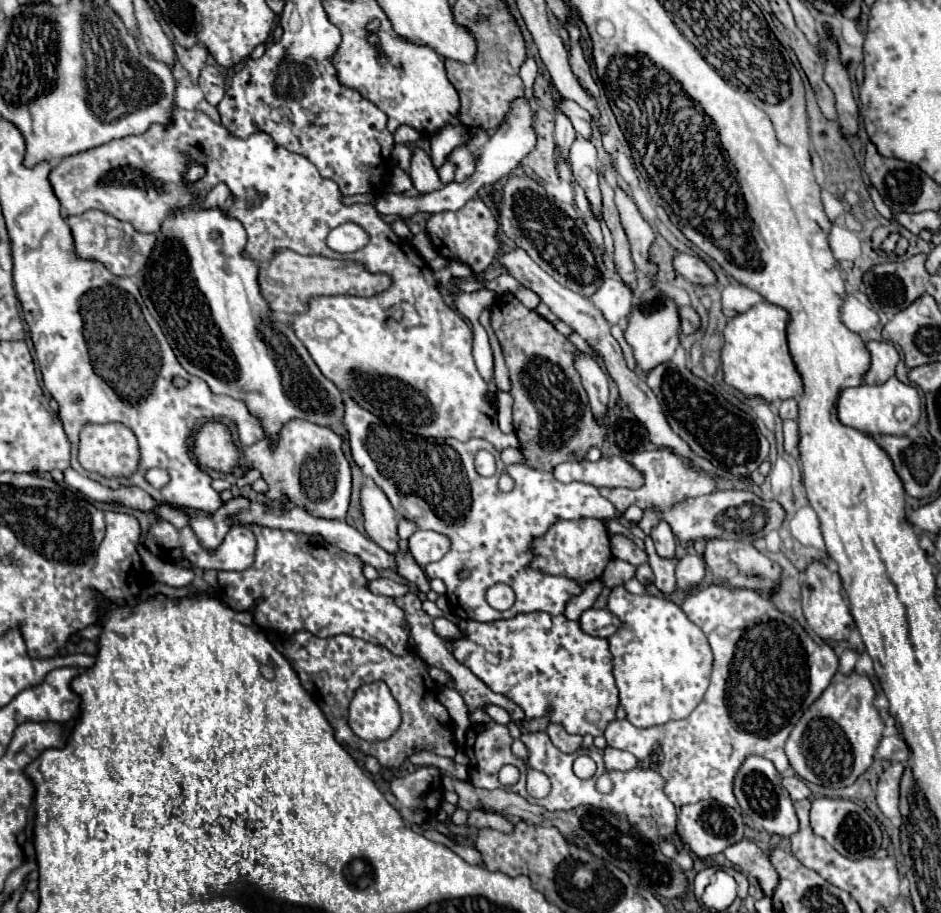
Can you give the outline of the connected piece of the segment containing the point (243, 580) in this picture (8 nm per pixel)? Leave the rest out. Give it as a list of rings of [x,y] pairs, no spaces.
[[[252,525],[250,529],[258,539],[254,565],[242,573],[218,573],[222,595],[234,611],[252,611],[254,621],[262,629],[280,629],[288,635],[310,631],[318,637],[346,633],[384,645],[394,655],[408,653],[404,613],[390,597],[374,595],[366,589],[360,557],[344,551],[326,551],[328,545],[312,545],[302,533],[260,525]]]

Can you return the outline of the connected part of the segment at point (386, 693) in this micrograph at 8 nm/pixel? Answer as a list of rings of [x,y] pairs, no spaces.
[[[386,683],[362,685],[350,703],[350,727],[364,741],[380,741],[394,735],[400,725],[400,709]]]

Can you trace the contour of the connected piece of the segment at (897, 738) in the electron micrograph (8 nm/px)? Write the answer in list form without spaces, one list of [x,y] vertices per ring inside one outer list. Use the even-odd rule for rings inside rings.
[[[892,735],[892,737],[884,737],[878,745],[878,757],[880,759],[888,759],[888,761],[900,761],[906,763],[908,759],[908,745],[904,743],[902,735]]]

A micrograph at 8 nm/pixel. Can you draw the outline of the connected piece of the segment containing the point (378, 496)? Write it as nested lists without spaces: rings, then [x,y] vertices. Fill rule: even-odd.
[[[370,481],[360,487],[360,501],[364,513],[366,535],[388,553],[396,553],[398,535],[396,535],[396,511],[390,505],[384,491]]]

